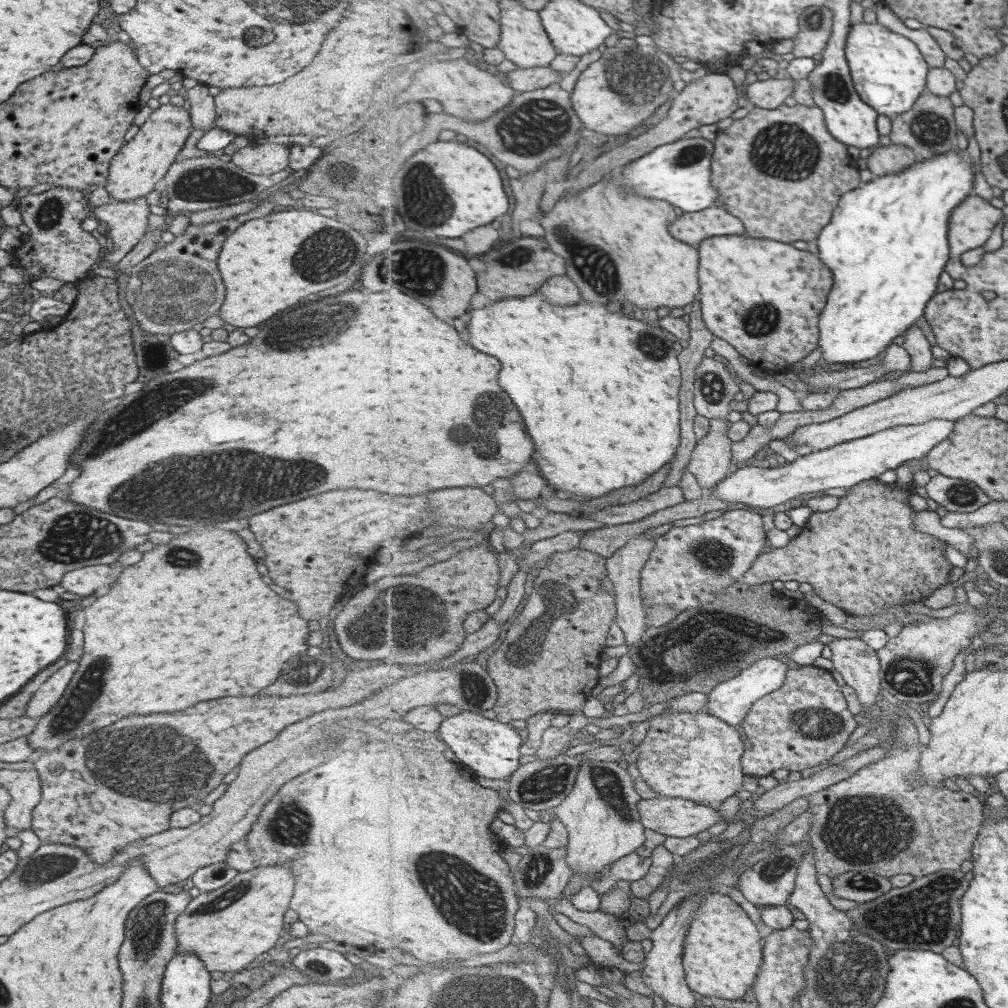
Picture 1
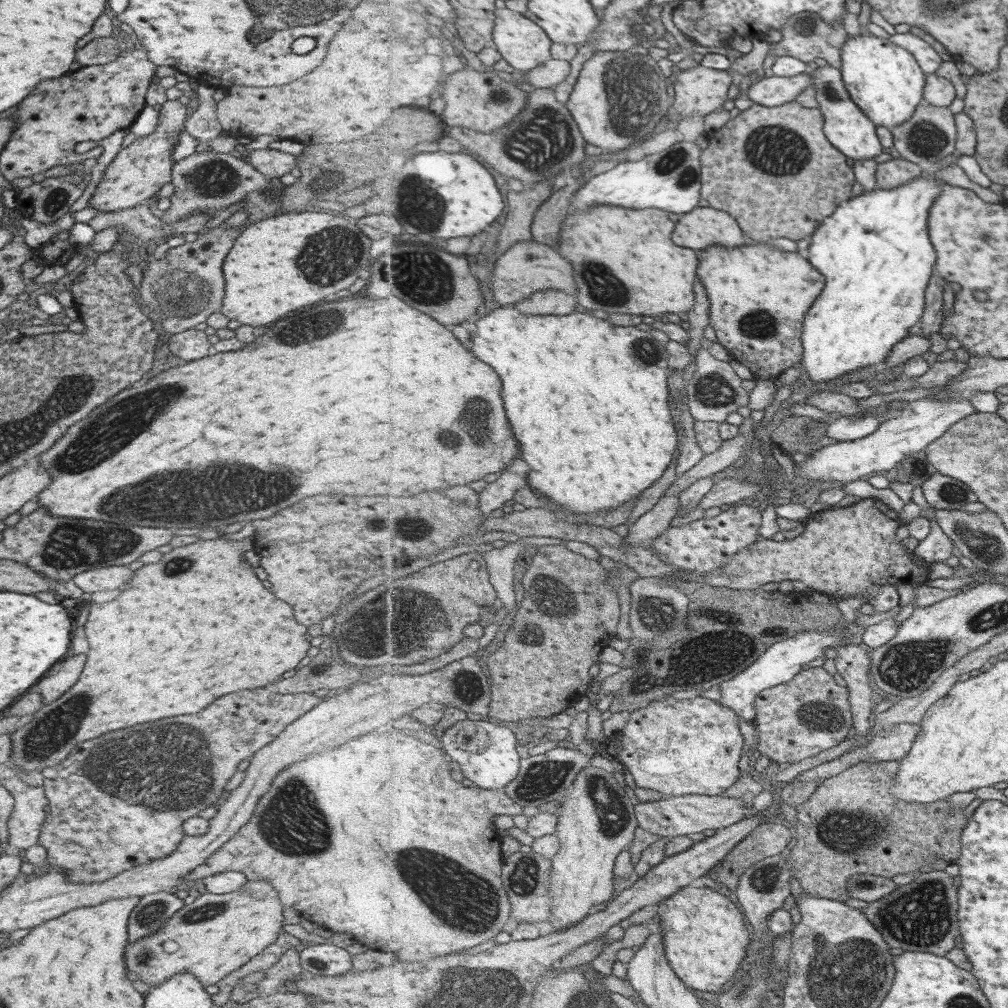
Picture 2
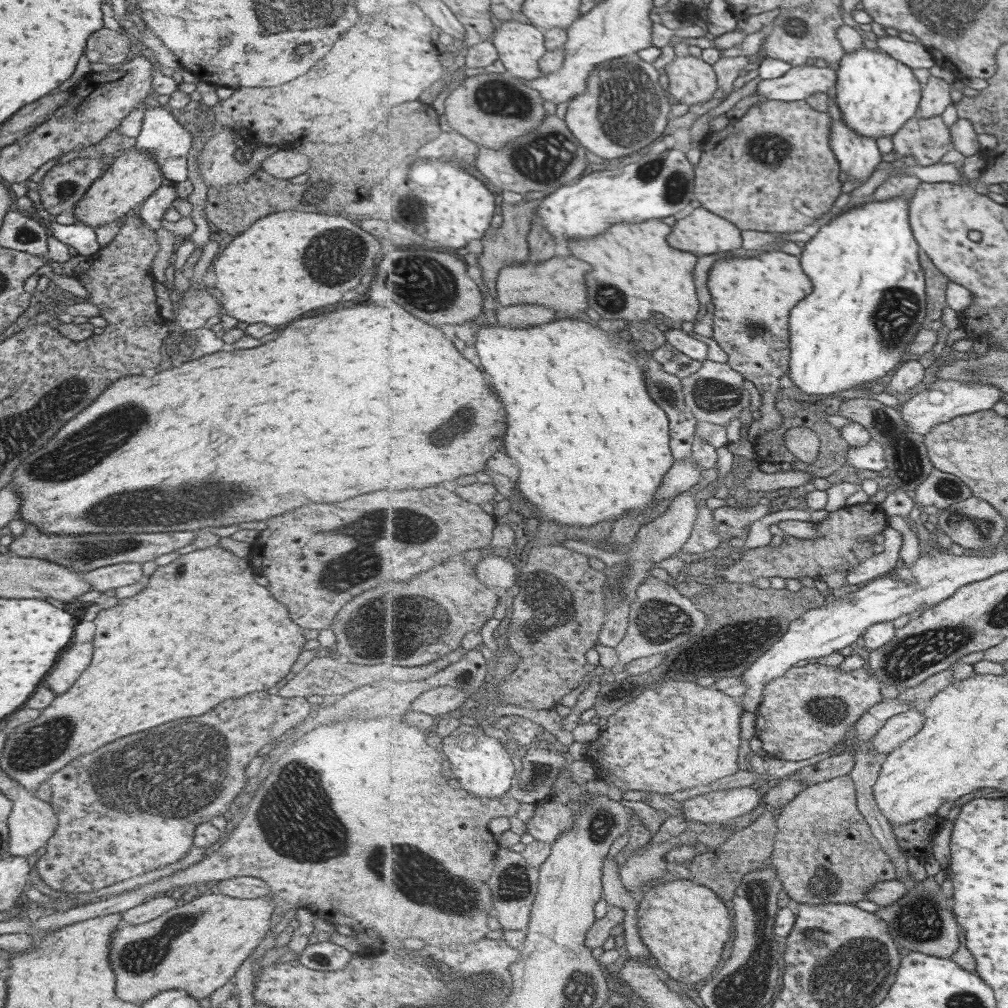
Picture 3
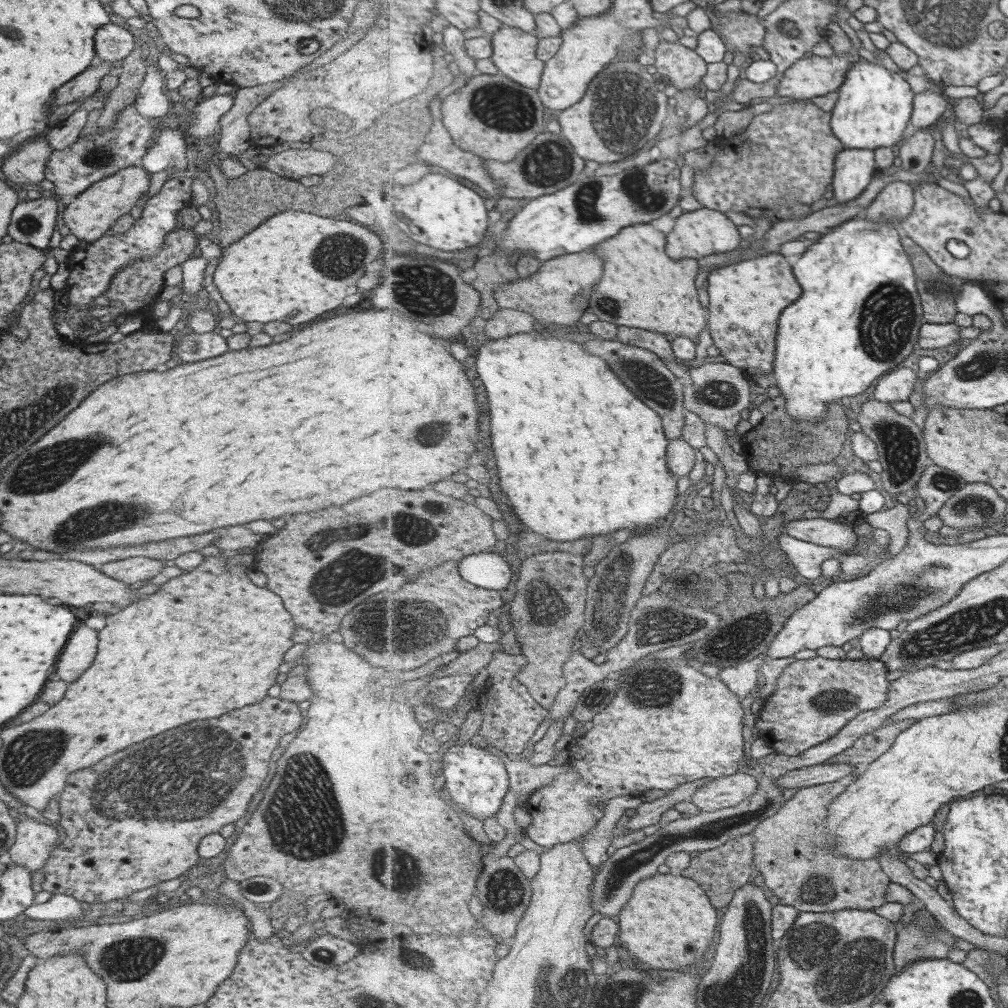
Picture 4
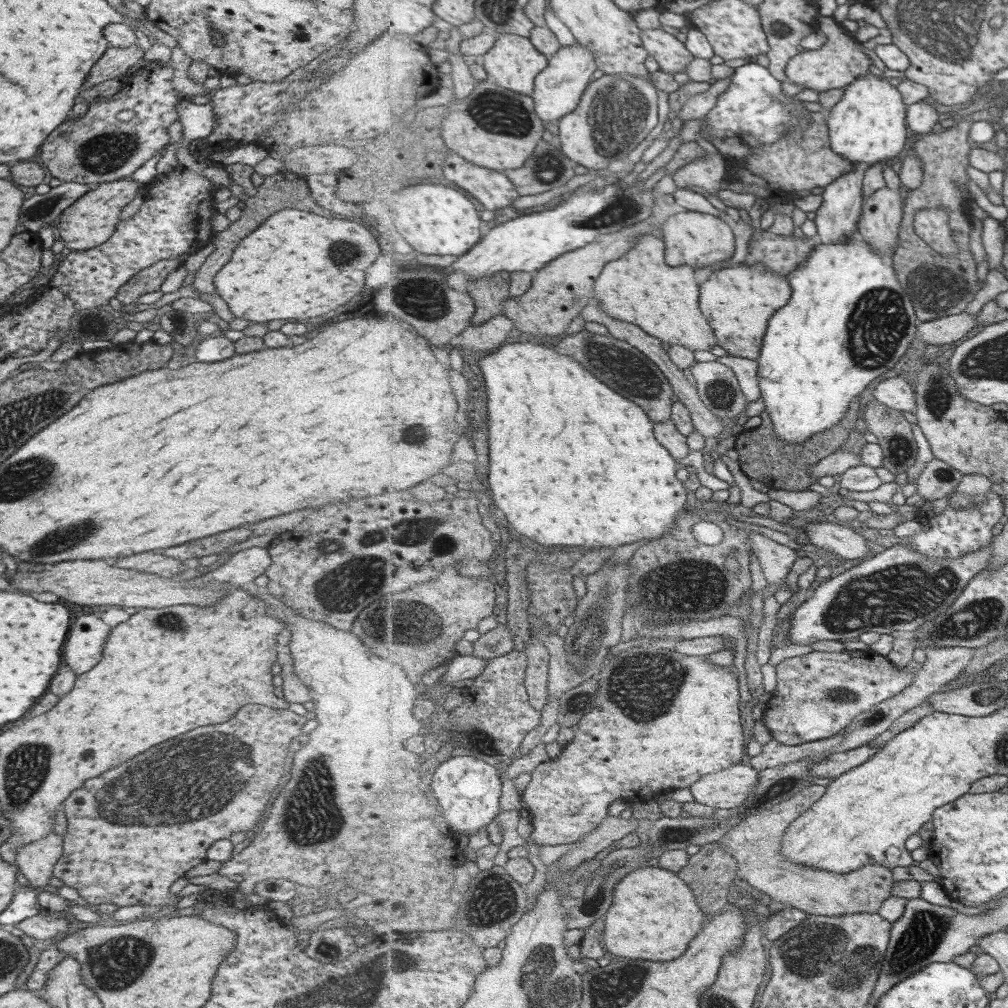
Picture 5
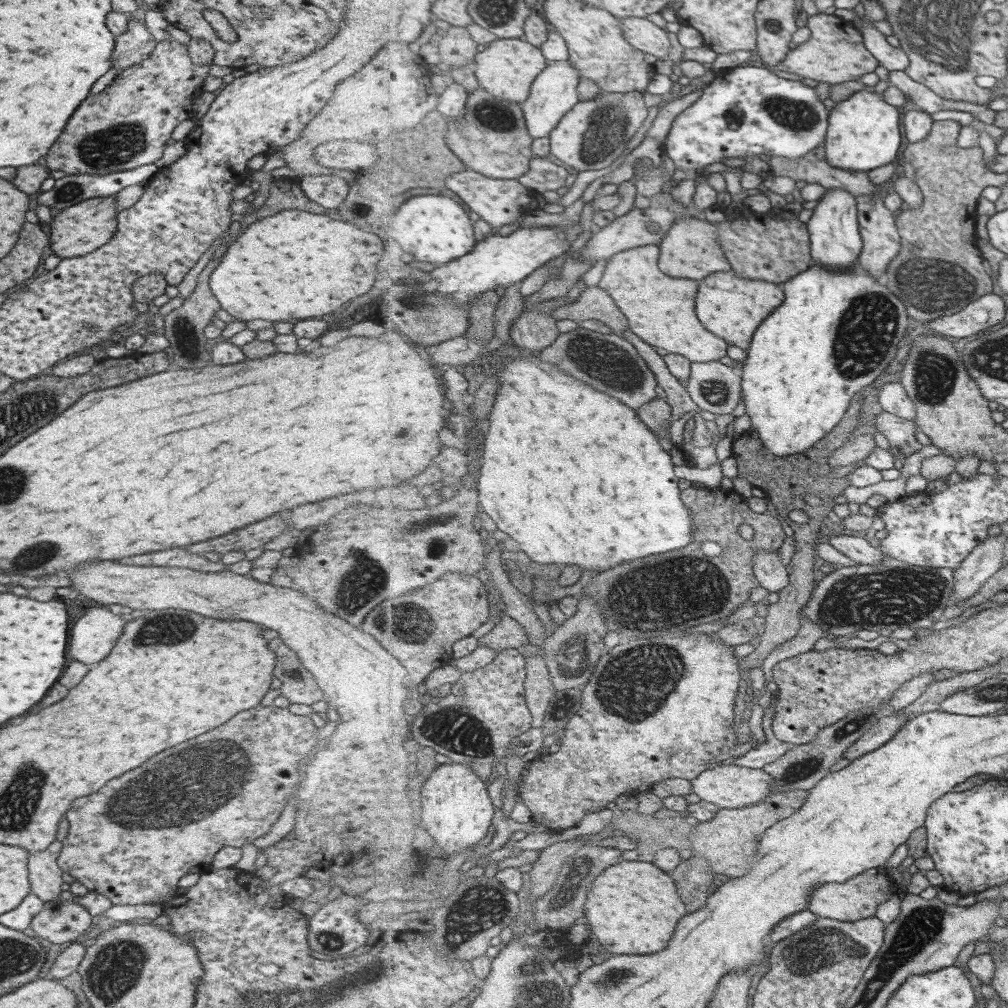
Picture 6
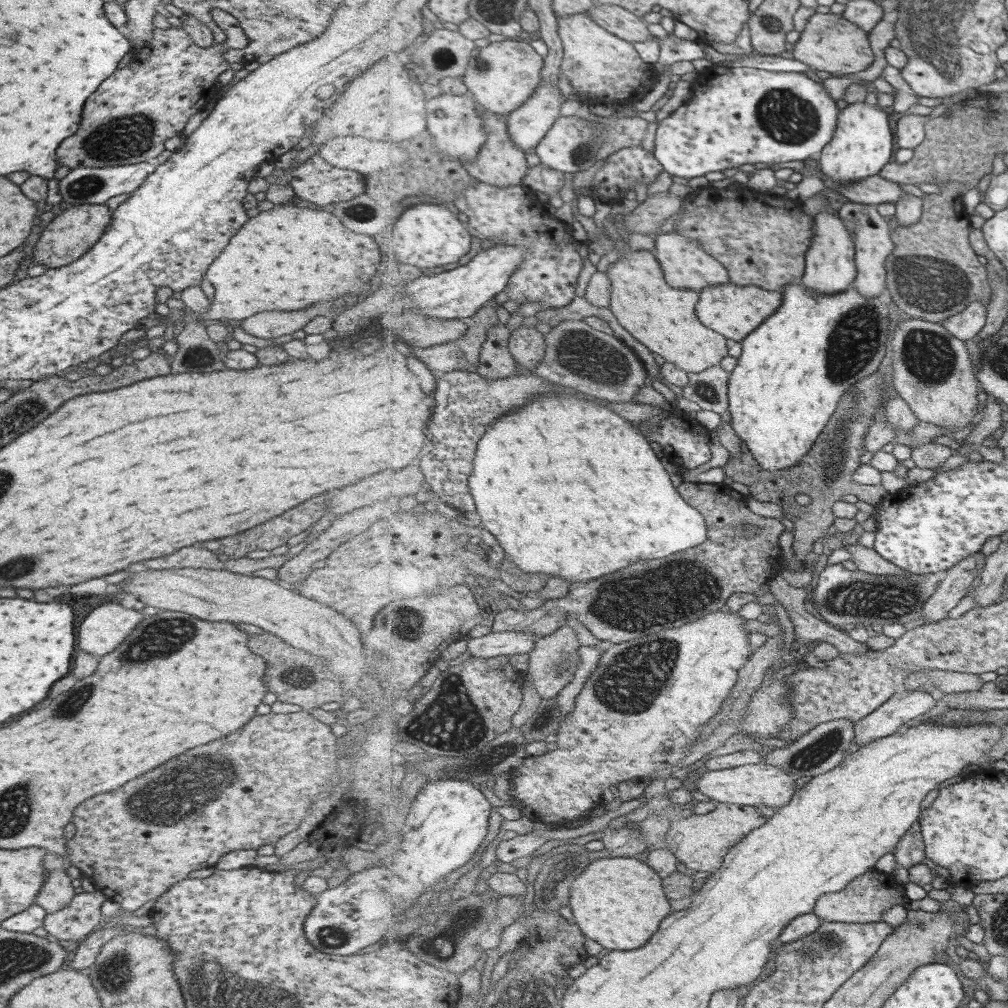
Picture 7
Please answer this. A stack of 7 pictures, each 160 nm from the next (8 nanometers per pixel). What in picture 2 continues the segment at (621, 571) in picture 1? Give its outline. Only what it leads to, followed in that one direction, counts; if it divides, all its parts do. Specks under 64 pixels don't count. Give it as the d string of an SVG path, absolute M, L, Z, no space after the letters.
M676 494L663 496L656 506L639 517L629 527L625 538L626 544L632 546L644 546L648 540L653 541L671 528L671 521L678 516L680 497Z

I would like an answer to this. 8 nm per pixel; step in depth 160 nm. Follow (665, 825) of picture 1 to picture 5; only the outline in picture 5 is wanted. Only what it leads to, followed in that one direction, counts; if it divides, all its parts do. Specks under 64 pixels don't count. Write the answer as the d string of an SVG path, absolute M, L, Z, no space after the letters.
M739 763L721 772L701 777L690 788L697 803L713 809L733 809L747 802L760 784L760 772Z

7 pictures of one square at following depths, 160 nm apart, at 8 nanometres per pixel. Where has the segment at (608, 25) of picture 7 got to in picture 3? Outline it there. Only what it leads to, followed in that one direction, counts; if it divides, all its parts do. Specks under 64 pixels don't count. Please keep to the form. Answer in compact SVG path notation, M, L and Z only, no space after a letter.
M675 55L673 60L664 66L666 86L675 102L686 104L703 104L713 98L720 89L718 76L713 66L701 56Z

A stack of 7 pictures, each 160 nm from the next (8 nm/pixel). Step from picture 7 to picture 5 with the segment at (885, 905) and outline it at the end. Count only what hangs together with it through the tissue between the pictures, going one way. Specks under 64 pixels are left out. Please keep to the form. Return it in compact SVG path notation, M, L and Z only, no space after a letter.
M809 785L769 810L746 816L732 832L717 843L721 843L737 861L737 876L767 894L776 904L795 907L809 915L878 913L882 904L892 897L894 882L890 868L870 864L847 874L839 874L804 864L793 864L782 853L782 840L786 830L818 800L822 800L826 790L826 786Z

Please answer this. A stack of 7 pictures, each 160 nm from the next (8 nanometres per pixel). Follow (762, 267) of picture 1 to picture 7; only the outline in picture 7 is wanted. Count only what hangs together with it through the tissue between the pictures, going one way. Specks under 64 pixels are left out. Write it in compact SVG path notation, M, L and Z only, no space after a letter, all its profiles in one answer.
M732 281L729 284L705 287L700 296L701 302L697 304L696 312L701 322L715 332L740 343L771 316L776 315L784 303L784 295L780 291L770 291L757 285L737 285Z

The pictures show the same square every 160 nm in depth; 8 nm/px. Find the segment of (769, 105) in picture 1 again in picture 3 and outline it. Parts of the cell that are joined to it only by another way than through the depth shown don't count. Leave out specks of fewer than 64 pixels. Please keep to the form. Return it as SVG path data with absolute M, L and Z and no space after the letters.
M812 63L793 67L776 79L762 79L757 92L767 99L785 102L803 101L815 92L829 93L838 83L837 69Z

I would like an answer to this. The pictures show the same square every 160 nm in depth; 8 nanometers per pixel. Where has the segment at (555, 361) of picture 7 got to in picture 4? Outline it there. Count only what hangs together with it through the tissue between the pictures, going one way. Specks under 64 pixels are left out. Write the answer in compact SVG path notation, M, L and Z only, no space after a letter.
M601 338L583 342L587 346L589 352L603 356L609 366L621 376L621 380L627 384L628 388L633 388L633 392L637 392L637 396L641 396L641 400L645 401L652 409L656 409L657 414L663 420L663 432L667 439L682 438L686 425L686 410L683 406L683 388L684 385L665 364L663 360L650 350L645 348L623 344L615 339L605 340Z

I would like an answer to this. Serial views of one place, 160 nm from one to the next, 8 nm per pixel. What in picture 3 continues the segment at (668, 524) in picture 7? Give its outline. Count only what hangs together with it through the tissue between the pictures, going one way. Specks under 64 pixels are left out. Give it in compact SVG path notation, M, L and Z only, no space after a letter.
M559 317L556 321L551 321L542 325L535 325L521 328L503 328L499 323L488 326L483 325L478 332L476 342L473 344L476 352L481 358L480 364L487 374L493 378L493 386L497 392L501 392L501 398L507 408L507 420L509 420L509 430L507 430L507 454L515 460L519 460L521 466L521 476L517 482L517 489L523 494L523 498L535 506L533 514L541 520L549 520L561 524L562 530L567 533L569 528L589 528L599 522L607 520L617 520L621 514L633 509L635 512L652 509L658 504L656 500L657 492L664 484L665 475L675 464L675 458L671 454L671 432L669 432L669 418L664 408L651 398L649 388L645 384L646 366L651 356L651 351L640 347L632 339L625 340L619 336L617 331L601 330L598 325L593 326L583 320Z

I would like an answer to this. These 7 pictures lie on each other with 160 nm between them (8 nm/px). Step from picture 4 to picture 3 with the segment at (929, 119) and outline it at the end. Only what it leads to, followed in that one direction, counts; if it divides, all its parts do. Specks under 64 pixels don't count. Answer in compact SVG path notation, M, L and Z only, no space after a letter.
M931 76L923 86L922 101L918 116L931 118L943 114L951 101L951 84Z

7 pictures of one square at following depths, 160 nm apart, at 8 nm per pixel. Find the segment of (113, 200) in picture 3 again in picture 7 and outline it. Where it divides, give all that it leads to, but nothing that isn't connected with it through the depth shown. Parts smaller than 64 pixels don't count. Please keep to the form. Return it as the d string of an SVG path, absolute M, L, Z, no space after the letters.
M98 204L72 205L64 211L57 212L57 216L47 223L47 228L35 242L33 248L35 264L44 265L46 269L61 268L79 259L99 241L111 220L111 215L111 210L105 205Z

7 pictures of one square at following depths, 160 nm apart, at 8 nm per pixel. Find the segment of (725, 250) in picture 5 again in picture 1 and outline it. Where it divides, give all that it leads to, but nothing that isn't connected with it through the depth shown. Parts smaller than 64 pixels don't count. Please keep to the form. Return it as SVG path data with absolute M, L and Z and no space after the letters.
M718 205L699 212L683 212L672 224L673 236L694 247L715 236L743 236L746 232L744 221Z

